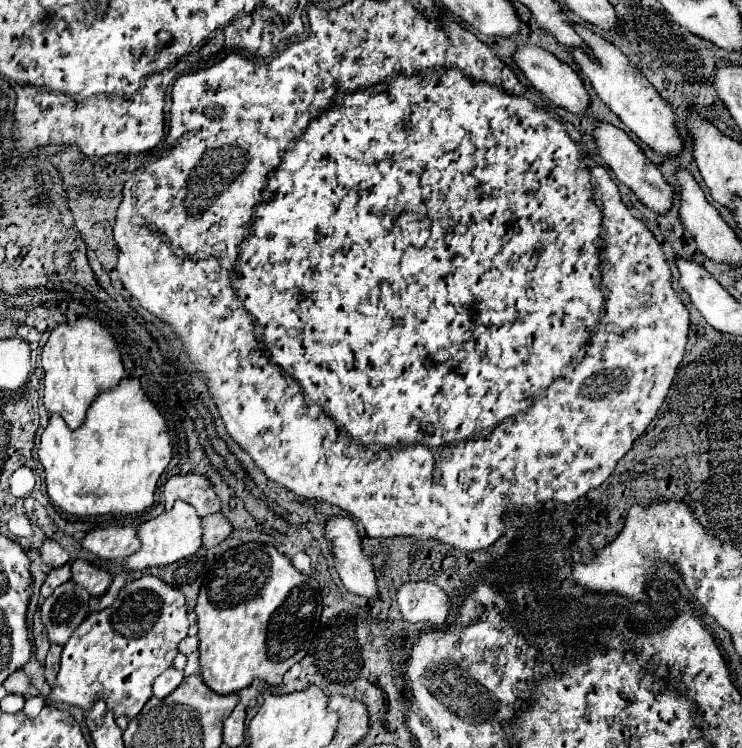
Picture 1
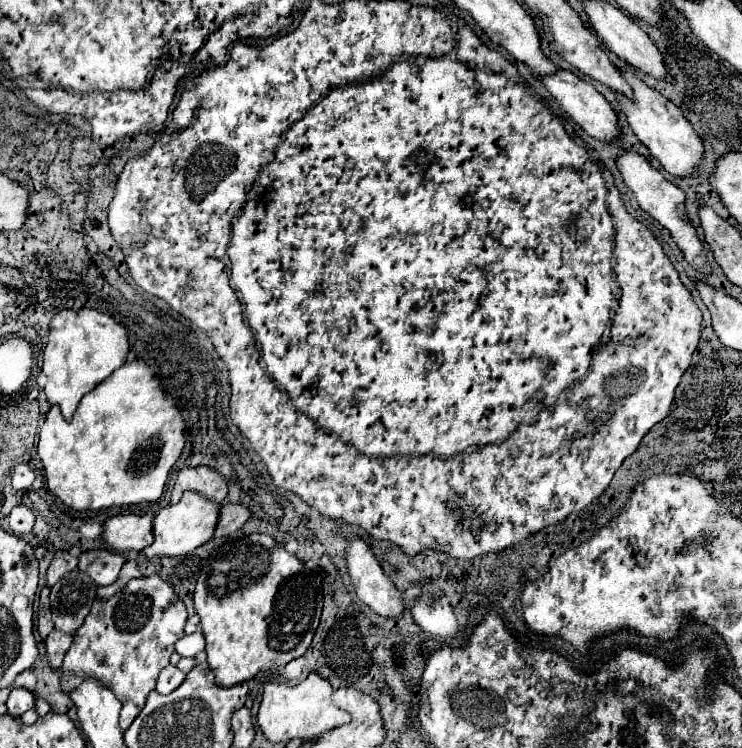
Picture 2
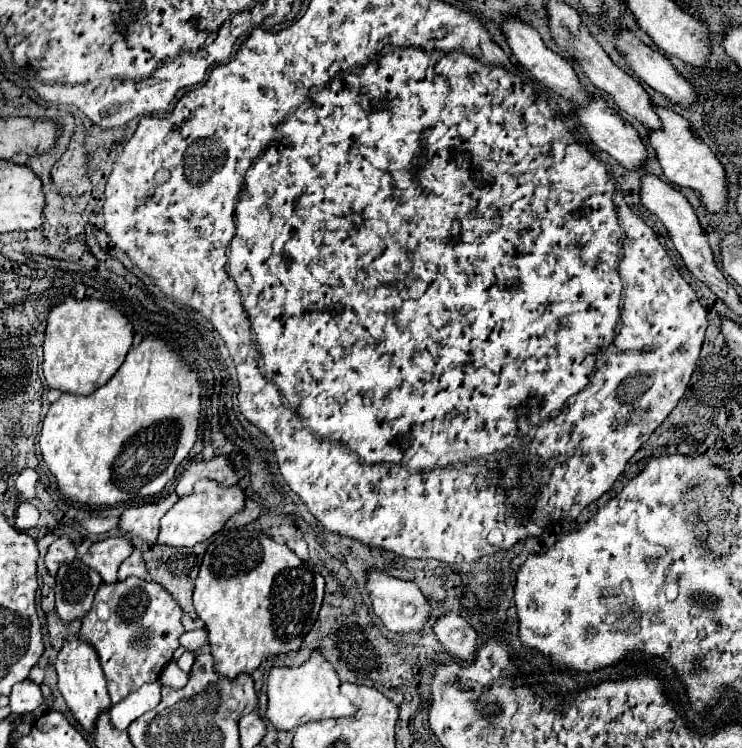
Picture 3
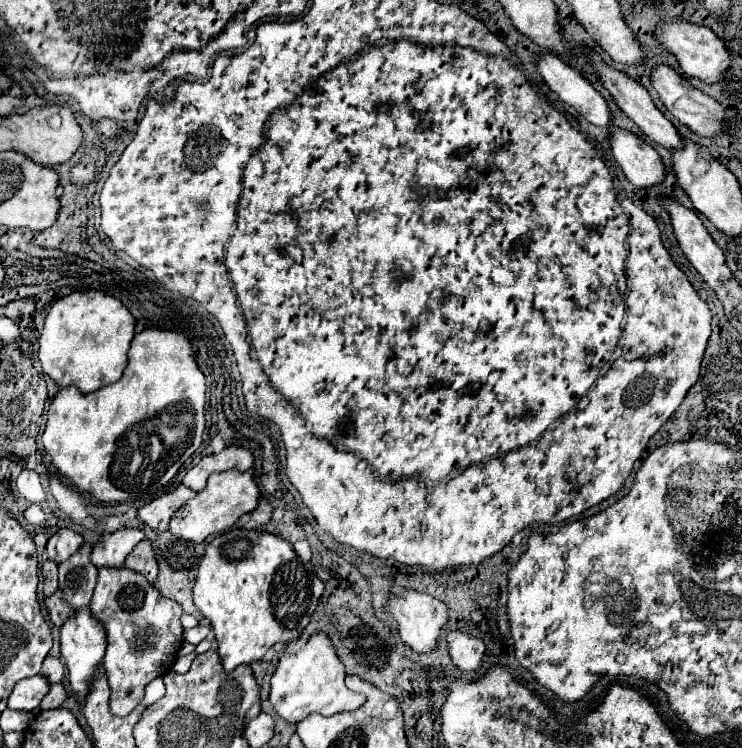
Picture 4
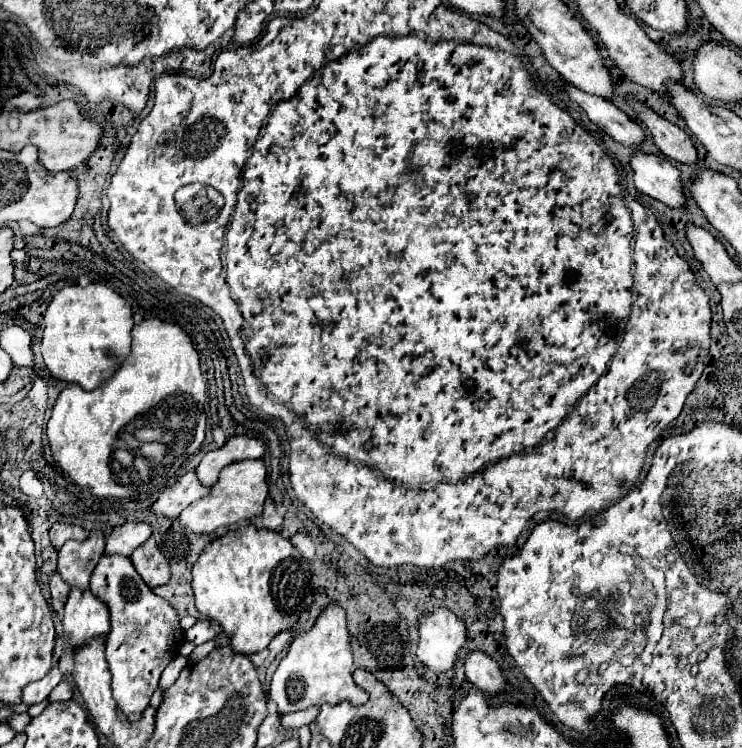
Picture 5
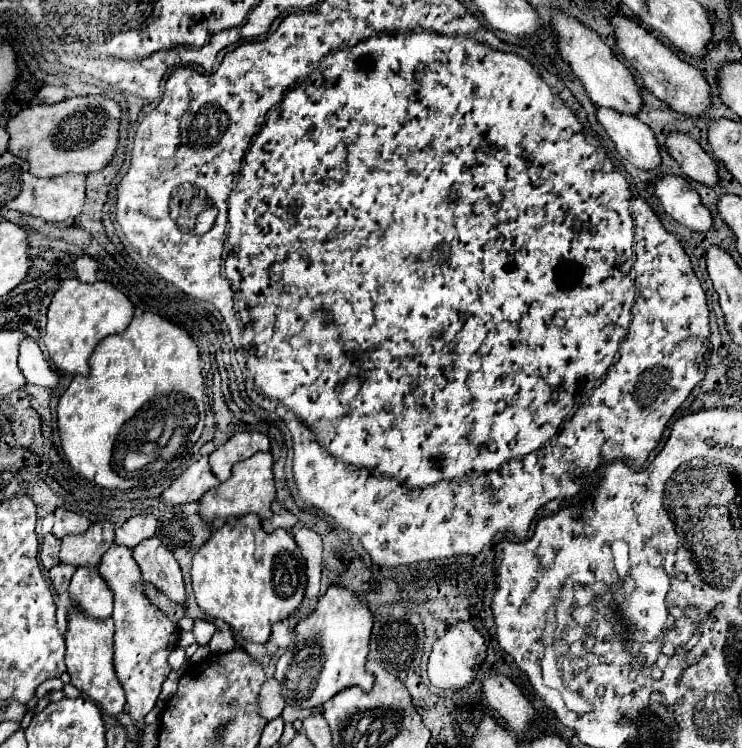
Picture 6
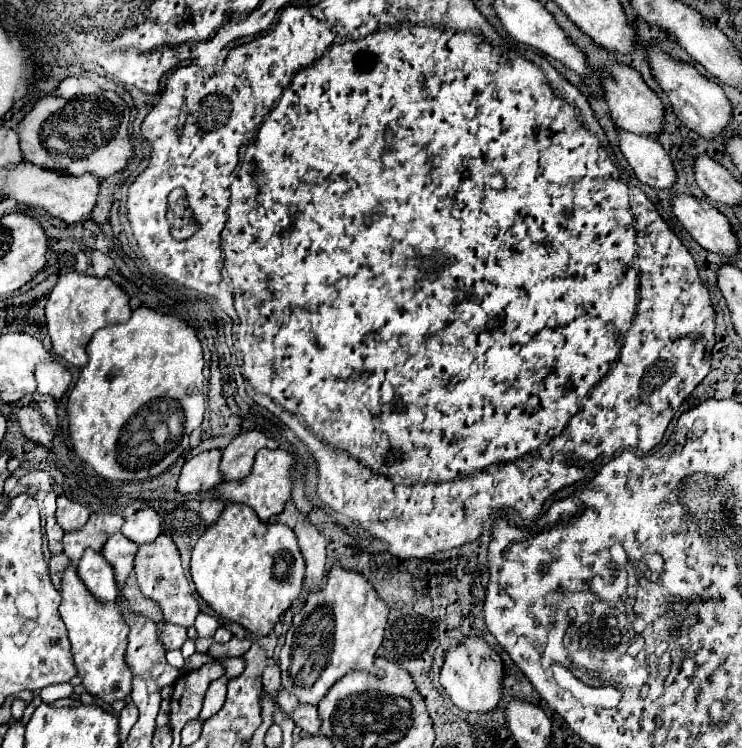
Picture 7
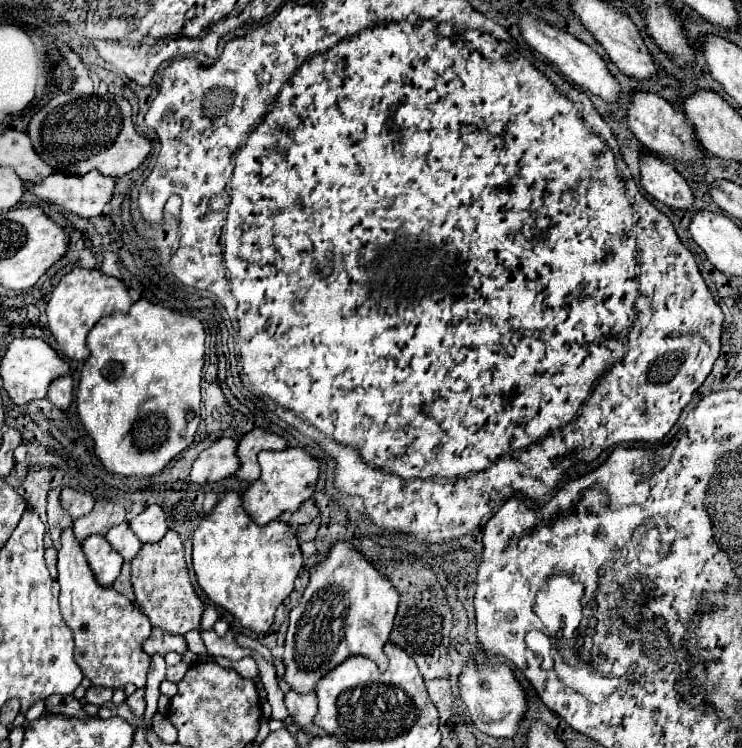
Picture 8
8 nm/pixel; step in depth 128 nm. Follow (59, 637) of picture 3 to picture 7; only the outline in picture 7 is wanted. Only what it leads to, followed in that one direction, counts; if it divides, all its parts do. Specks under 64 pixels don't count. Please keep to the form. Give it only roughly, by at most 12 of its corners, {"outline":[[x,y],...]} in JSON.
{"outline":[[62,554],[50,558],[50,578],[56,588],[62,586],[64,570],[70,564]]}

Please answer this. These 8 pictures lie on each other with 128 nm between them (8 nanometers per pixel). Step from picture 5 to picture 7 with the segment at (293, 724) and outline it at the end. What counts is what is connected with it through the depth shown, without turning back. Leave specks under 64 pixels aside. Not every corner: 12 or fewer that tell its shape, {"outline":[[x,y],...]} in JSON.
{"outline":[[280,692],[278,704],[286,716],[292,716],[298,698],[288,692]]}

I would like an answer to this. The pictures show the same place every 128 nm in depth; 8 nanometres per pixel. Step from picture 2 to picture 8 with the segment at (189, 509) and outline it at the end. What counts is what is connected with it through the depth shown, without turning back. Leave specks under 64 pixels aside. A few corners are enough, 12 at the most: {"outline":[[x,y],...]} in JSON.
{"outline":[[300,448],[258,454],[242,492],[258,526],[312,496],[318,462]]}

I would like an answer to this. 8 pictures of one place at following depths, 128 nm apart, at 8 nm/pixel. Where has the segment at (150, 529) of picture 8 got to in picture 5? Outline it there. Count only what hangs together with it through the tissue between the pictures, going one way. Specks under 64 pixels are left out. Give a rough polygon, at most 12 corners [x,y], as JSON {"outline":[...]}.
{"outline":[[144,522],[114,528],[104,554],[130,556],[150,538]]}

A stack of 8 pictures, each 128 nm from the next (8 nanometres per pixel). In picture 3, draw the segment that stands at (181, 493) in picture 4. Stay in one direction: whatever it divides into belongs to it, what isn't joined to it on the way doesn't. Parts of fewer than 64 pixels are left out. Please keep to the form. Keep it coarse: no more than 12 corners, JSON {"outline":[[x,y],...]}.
{"outline":[[172,492],[156,504],[122,512],[122,534],[138,536],[152,544],[160,518],[178,500]]}

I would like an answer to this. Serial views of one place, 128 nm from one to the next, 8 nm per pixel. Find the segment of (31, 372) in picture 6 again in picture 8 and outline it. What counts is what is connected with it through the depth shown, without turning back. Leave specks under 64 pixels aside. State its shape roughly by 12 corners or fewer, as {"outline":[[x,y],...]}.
{"outline":[[60,376],[48,386],[48,400],[60,410],[72,404],[72,378]]}

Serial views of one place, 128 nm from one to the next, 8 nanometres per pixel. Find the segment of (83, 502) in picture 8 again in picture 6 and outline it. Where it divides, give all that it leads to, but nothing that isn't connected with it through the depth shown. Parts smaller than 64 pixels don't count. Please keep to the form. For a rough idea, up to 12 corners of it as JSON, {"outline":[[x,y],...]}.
{"outline":[[58,508],[52,534],[84,534],[90,522],[84,516]]}

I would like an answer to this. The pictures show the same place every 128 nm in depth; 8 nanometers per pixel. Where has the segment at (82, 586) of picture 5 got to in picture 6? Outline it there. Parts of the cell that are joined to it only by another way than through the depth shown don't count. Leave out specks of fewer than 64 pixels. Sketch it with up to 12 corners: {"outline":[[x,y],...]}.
{"outline":[[94,522],[80,536],[64,536],[60,560],[94,570],[112,546],[110,522]]}

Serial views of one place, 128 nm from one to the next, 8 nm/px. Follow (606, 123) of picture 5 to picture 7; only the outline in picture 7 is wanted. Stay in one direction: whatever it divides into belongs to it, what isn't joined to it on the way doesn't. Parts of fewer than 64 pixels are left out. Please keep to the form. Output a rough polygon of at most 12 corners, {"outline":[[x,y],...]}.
{"outline":[[616,128],[642,184],[672,188],[676,172],[654,136]]}

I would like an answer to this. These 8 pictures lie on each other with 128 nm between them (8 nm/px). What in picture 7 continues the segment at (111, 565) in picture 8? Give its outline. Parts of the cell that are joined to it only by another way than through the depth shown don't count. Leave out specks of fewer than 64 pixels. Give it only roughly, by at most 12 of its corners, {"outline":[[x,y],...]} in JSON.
{"outline":[[84,552],[78,576],[90,594],[116,602],[116,580],[98,552]]}

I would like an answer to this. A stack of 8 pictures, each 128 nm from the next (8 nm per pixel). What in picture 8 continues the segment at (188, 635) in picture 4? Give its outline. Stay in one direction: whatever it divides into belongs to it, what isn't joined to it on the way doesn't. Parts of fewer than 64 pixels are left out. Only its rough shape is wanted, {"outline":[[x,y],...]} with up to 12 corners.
{"outline":[[208,606],[200,620],[200,630],[212,630],[218,610]]}

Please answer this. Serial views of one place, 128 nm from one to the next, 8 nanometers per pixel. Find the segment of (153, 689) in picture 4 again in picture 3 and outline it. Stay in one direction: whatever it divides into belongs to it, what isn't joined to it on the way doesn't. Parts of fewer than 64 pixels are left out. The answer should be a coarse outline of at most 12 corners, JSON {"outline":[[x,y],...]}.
{"outline":[[160,682],[144,684],[114,704],[114,728],[126,730],[132,720],[156,708]]}

